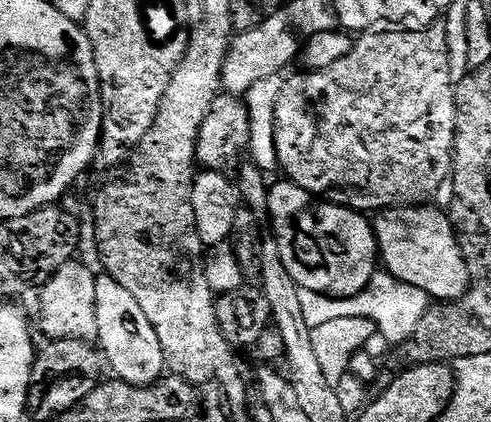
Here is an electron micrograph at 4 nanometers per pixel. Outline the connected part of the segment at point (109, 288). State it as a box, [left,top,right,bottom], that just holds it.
[96,274,166,388]

